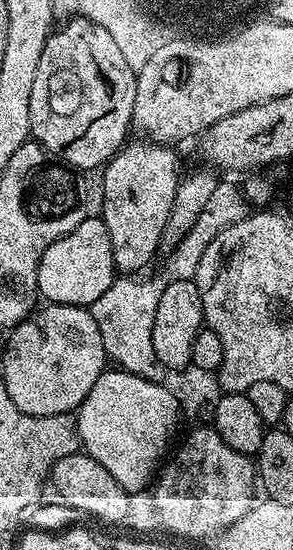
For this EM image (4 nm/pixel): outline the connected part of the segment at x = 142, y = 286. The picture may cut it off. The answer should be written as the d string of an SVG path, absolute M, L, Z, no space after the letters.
M146 275L115 276L112 287L88 306L92 317L98 321L100 335L107 358L115 361L119 370L159 383L165 382L168 370L156 359L156 347L152 347L152 327L156 319L156 307L164 291L167 278L142 277Z

